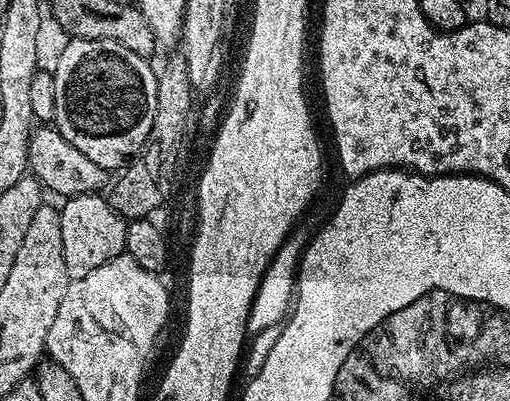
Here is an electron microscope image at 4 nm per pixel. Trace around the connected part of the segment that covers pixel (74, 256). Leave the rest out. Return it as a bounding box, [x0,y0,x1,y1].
[60,192,128,281]

